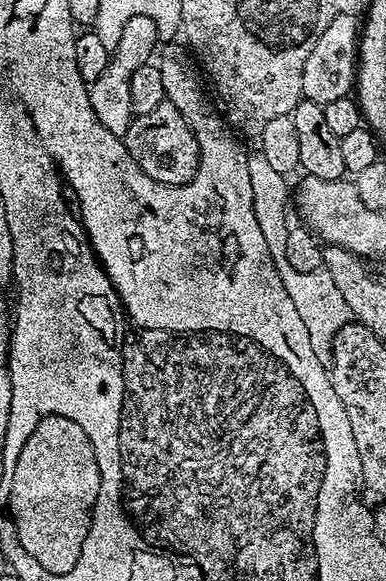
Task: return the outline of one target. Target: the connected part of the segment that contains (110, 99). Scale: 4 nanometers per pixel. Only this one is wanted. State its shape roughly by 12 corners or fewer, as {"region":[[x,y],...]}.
{"region":[[131,19],[106,72],[88,87],[98,120],[123,138],[133,120],[132,77],[158,35]]}

